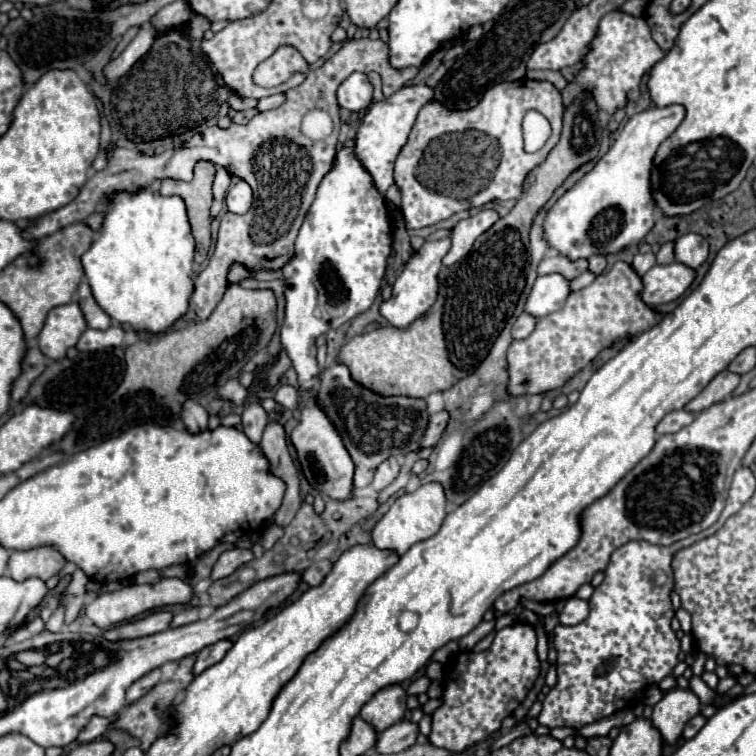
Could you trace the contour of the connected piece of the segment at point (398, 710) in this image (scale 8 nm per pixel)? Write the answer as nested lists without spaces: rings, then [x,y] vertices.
[[[389,685],[381,689],[369,703],[363,705],[359,717],[369,723],[377,733],[389,729],[389,725],[395,725],[405,715],[405,701],[407,693],[401,685]]]

